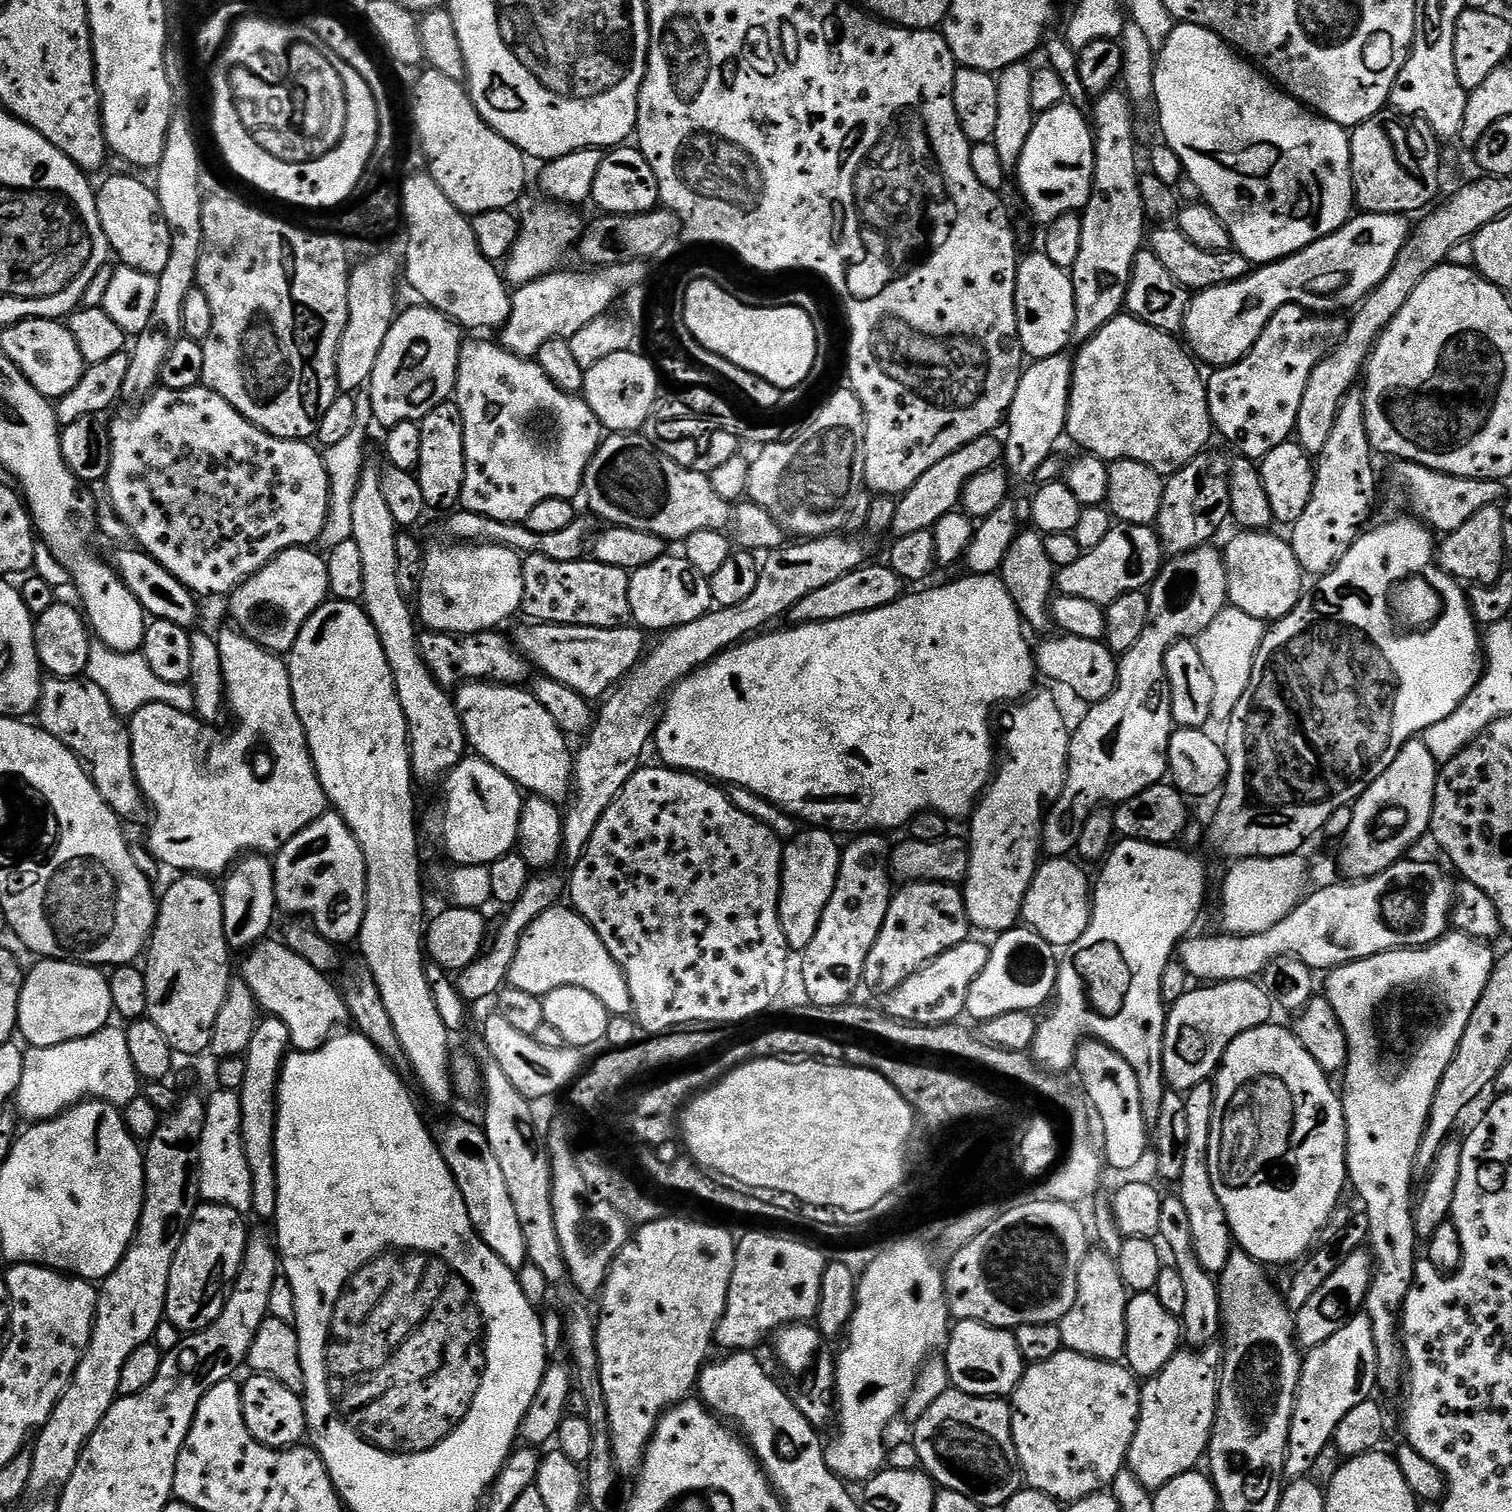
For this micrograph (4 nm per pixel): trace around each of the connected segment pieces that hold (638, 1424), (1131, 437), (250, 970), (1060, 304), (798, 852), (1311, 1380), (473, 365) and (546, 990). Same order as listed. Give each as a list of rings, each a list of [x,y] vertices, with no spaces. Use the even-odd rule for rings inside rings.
[[[665,1218],[637,1227],[630,1242],[614,1258],[598,1296],[600,1316],[598,1312],[596,1349],[617,1472],[635,1473],[639,1469],[644,1461],[644,1449],[652,1441],[660,1417],[693,1395],[709,1359],[708,1351],[714,1348],[716,1327],[726,1310],[736,1246],[734,1236],[732,1240],[731,1234],[716,1224]]]
[[[1121,314],[1110,322],[1106,322],[1106,326],[1102,326],[1102,330],[1098,330],[1098,334],[1094,334],[1090,339],[1083,341],[1079,345],[1080,353],[1075,353],[1072,366],[1072,393],[1068,403],[1066,432],[1069,437],[1072,435],[1073,442],[1080,447],[1080,450],[1097,456],[1099,460],[1105,462],[1114,460],[1142,462],[1146,466],[1158,470],[1160,476],[1167,478],[1176,472],[1181,472],[1195,456],[1199,456],[1201,452],[1211,445],[1208,443],[1211,442],[1212,436],[1214,437],[1214,425],[1210,414],[1210,406],[1208,405],[1208,386],[1205,377],[1203,375],[1200,377],[1200,372],[1196,369],[1198,367],[1197,361],[1190,355],[1189,349],[1181,341],[1180,345],[1176,339],[1177,337],[1171,332],[1158,330],[1146,322],[1137,320],[1131,314]]]
[[[265,938],[243,953],[244,961],[240,968],[238,964],[239,979],[246,982],[257,1005],[263,1011],[265,1008],[271,1019],[283,1022],[295,1051],[318,1052],[337,1029],[349,1023],[346,1002],[339,987],[333,981],[331,984],[325,973],[314,970],[306,958],[298,958],[298,954],[279,939],[272,939]]]
[[[1042,250],[1029,256],[1021,255],[1016,266],[1016,317],[1018,318],[1018,338],[1029,361],[1050,358],[1065,351],[1073,343],[1074,282],[1065,269],[1054,266]]]
[[[812,826],[807,830],[797,831],[796,835],[783,845],[784,867],[780,869],[780,925],[782,934],[786,934],[788,947],[793,953],[804,953],[810,942],[814,942],[814,934],[818,934],[822,914],[836,889],[842,848],[839,843],[836,845],[835,839],[837,840],[837,837],[831,831]]]
[[[1358,1314],[1334,1338],[1326,1338],[1317,1348],[1303,1357],[1300,1385],[1296,1395],[1294,1414],[1290,1422],[1288,1453],[1284,1456],[1284,1475],[1288,1478],[1304,1478],[1311,1473],[1314,1458],[1332,1444],[1332,1435],[1338,1430],[1338,1422],[1377,1391],[1376,1355],[1374,1354],[1374,1330],[1370,1330],[1370,1318]]]
[[[472,340],[461,343],[460,361],[456,371],[456,390],[454,393],[454,403],[460,407],[462,422],[464,423],[464,453],[466,454],[466,478],[462,482],[462,494],[460,495],[459,507],[466,512],[482,514],[486,518],[494,518],[498,522],[510,522],[518,524],[527,521],[530,510],[538,506],[538,502],[546,502],[550,498],[559,500],[572,500],[579,497],[582,492],[584,482],[584,471],[596,449],[600,447],[602,439],[602,425],[600,420],[590,410],[590,406],[579,396],[570,392],[563,392],[546,374],[541,370],[535,359],[515,356],[513,352],[508,352],[500,347],[499,343],[488,340]]]
[[[568,906],[546,910],[522,934],[518,952],[510,962],[508,984],[541,998],[562,986],[578,986],[590,990],[611,1015],[632,1016],[630,986],[626,986],[623,970],[610,958],[610,950],[606,950],[602,938]]]

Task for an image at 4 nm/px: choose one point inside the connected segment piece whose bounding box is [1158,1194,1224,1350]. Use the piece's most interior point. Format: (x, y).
(1203, 1320)

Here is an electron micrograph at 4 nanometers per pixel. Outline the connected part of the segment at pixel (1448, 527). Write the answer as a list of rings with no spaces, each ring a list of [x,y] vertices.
[[[1400,462],[1395,465],[1392,476],[1396,484],[1404,488],[1404,496],[1412,507],[1411,515],[1423,522],[1433,533],[1447,534],[1458,530],[1469,520],[1491,504],[1500,504],[1505,499],[1505,485],[1498,480],[1479,480],[1478,478],[1462,478],[1427,468],[1421,464]]]

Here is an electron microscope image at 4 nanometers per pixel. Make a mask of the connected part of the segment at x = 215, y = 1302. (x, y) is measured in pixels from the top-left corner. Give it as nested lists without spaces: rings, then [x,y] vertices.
[[[197,1203],[196,1212],[188,1224],[186,1234],[182,1238],[182,1246],[178,1246],[178,1254],[174,1254],[174,1266],[170,1266],[170,1282],[166,1294],[164,1315],[181,1333],[191,1334],[209,1328],[222,1314],[224,1304],[228,1301],[228,1293],[240,1272],[244,1261],[244,1251],[248,1241],[249,1225],[244,1225],[245,1213],[234,1210],[230,1206]]]

